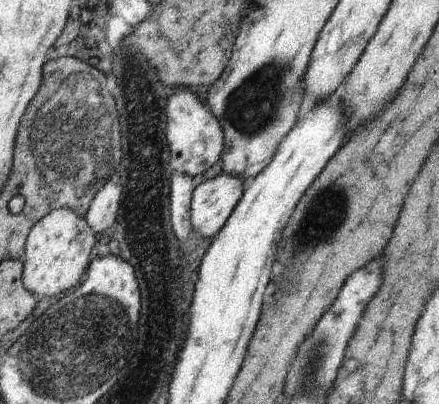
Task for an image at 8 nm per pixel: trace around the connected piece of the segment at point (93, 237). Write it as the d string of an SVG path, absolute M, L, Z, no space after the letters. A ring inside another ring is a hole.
M66 207L54 209L41 218L28 233L22 262L24 288L38 298L58 296L60 292L74 288L88 268L90 254L97 239L98 234L84 218Z

